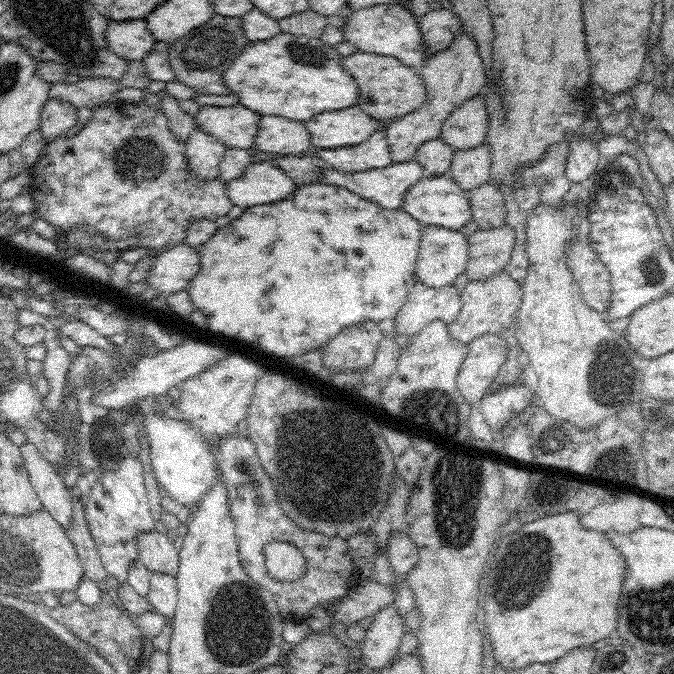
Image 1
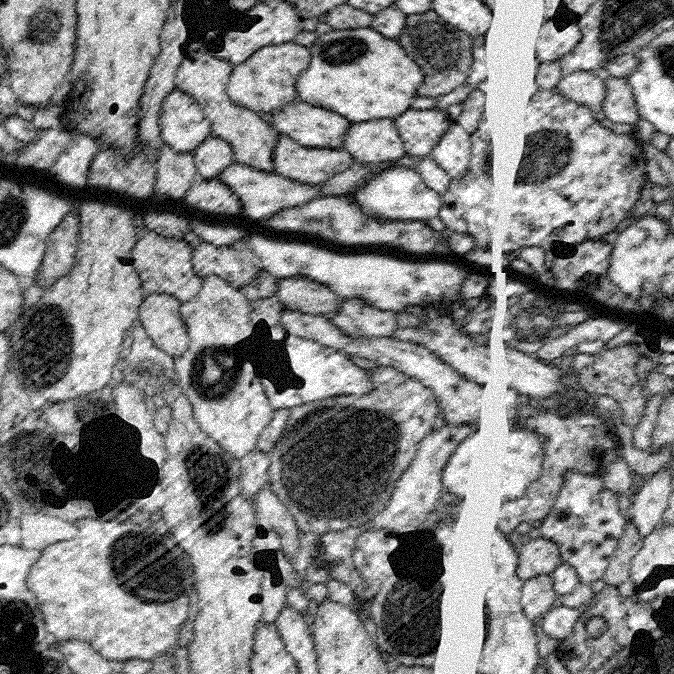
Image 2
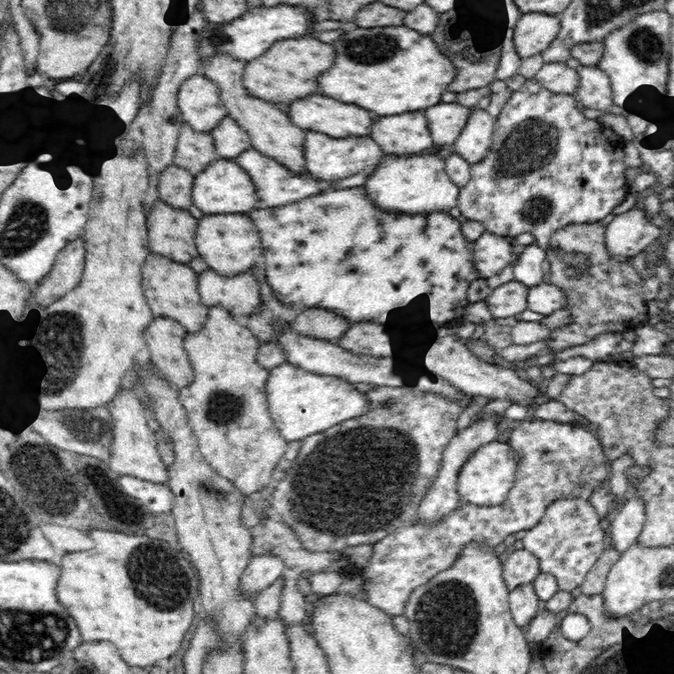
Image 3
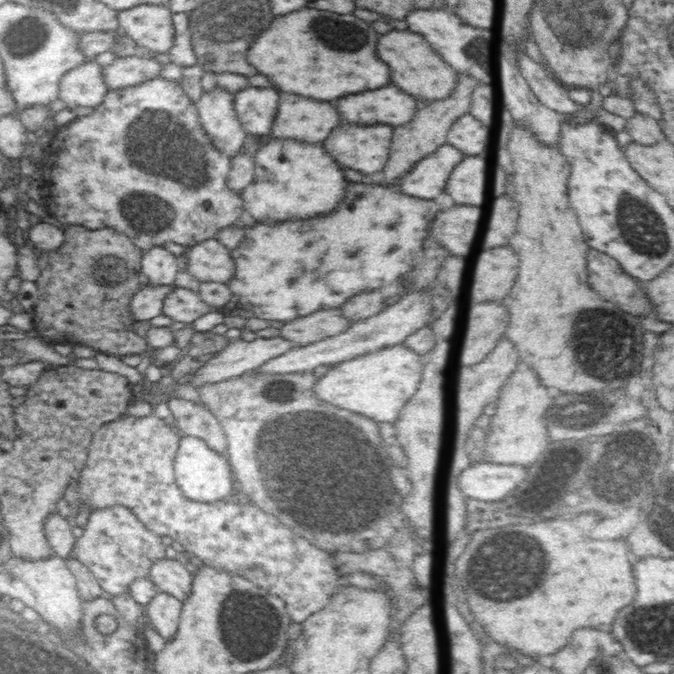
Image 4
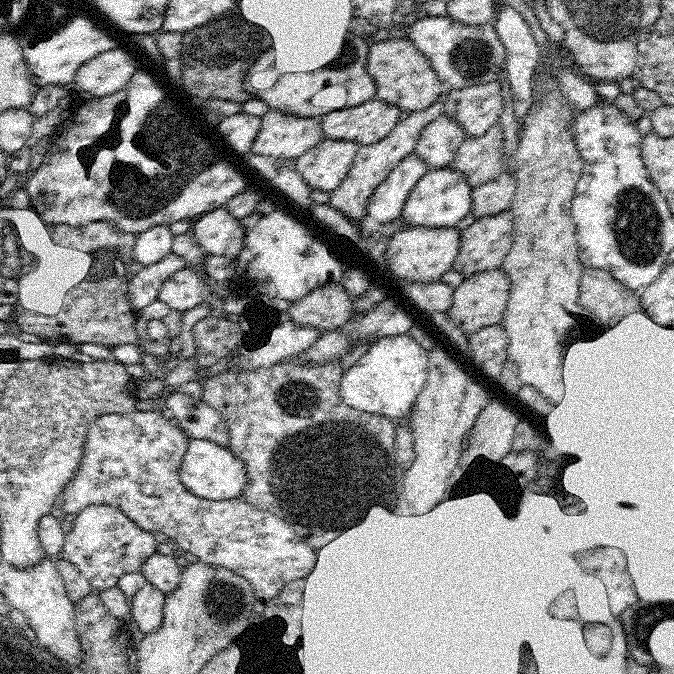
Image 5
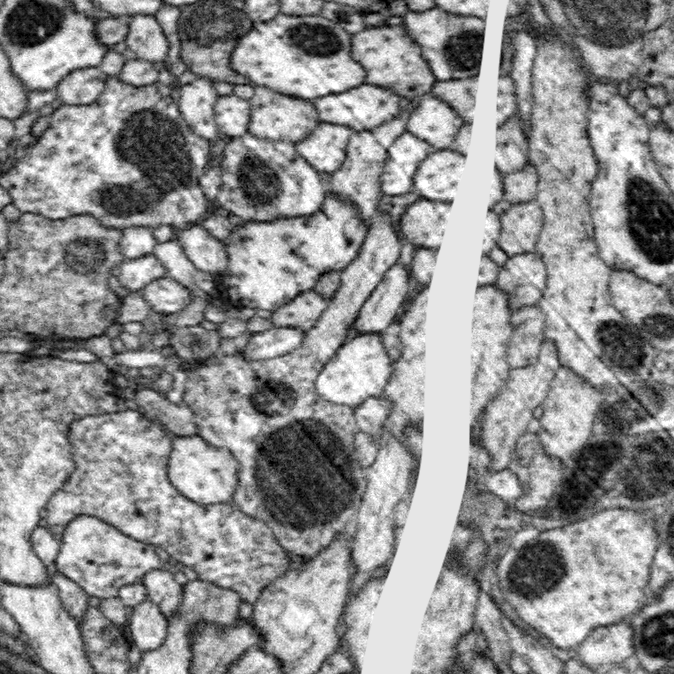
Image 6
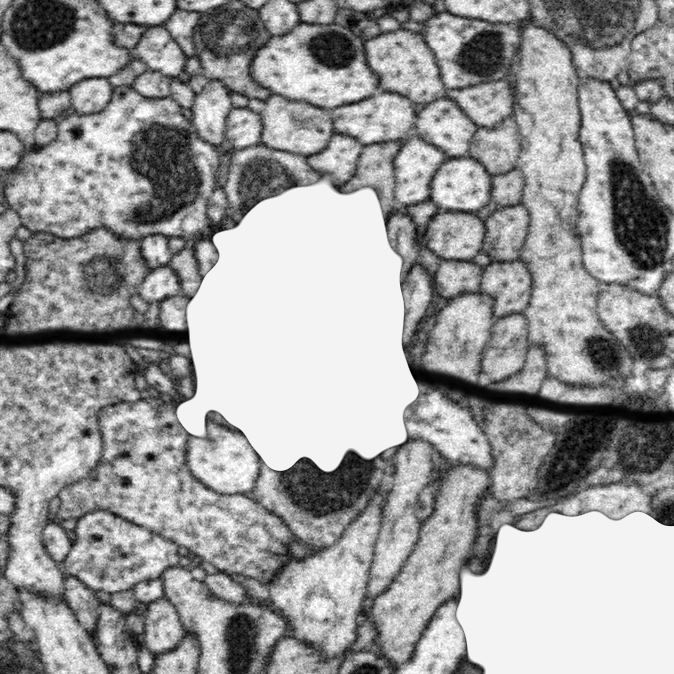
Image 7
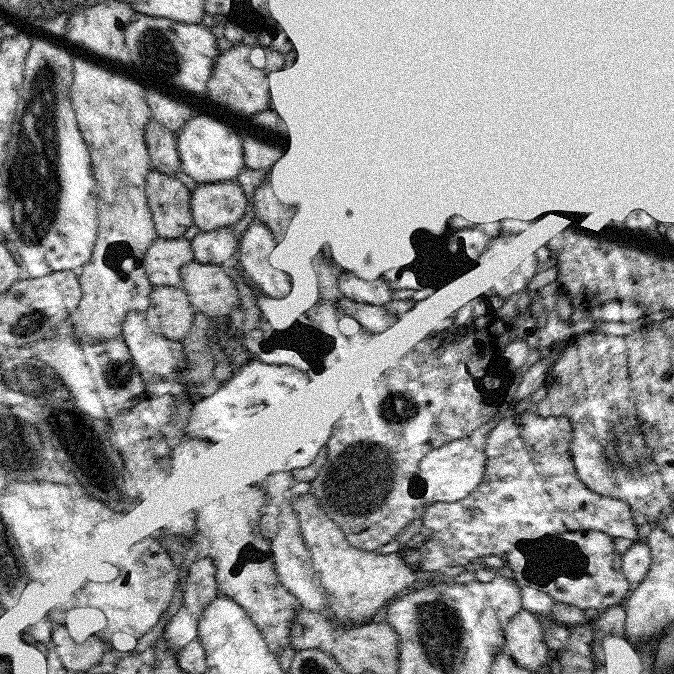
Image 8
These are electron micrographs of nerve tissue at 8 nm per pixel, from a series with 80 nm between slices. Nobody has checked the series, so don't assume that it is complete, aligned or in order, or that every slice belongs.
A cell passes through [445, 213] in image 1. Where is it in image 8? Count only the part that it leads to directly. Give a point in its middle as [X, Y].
[209, 150]

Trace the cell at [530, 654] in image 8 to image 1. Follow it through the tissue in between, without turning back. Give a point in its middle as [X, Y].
[163, 593]

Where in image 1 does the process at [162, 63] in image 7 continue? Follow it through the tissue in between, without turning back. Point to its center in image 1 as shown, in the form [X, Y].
[131, 40]

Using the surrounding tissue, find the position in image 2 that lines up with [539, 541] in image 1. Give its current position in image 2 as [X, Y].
[126, 546]

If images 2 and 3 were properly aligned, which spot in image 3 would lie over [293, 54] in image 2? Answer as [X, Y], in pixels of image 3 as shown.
[320, 51]

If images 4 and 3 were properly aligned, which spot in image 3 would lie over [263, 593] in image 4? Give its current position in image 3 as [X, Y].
[435, 585]

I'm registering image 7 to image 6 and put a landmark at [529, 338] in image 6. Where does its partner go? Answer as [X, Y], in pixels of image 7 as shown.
[510, 353]

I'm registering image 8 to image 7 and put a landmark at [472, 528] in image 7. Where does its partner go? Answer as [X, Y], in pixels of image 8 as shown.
[211, 547]

